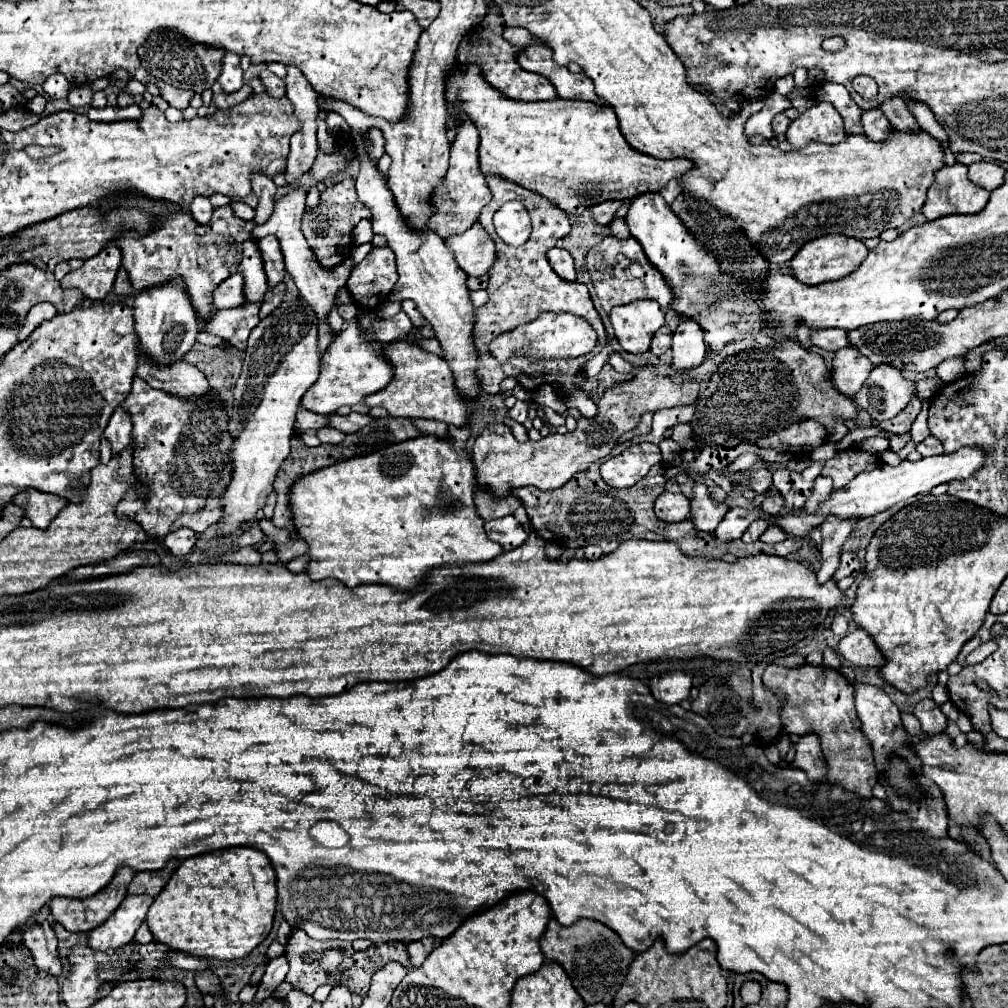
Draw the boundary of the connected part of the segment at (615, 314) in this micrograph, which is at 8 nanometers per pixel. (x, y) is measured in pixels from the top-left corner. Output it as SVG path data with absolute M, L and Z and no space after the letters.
M632 301L610 311L616 339L628 353L650 349L652 335L664 325L664 311L656 301Z

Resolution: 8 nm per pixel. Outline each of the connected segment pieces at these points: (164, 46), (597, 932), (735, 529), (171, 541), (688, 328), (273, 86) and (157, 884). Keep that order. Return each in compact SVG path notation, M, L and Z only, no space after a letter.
M158 31L148 37L148 41L138 49L138 55L142 59L142 65L148 73L154 77L180 87L180 89L192 89L194 93L202 93L204 89L210 89L212 83L218 79L222 71L222 57L224 49L212 49L198 43L188 43L184 37L172 33L172 31Z
M552 917L540 939L540 947L548 961L556 961L564 967L586 1003L612 1003L634 959L634 951L624 945L620 935L596 919L578 919L566 927Z
M736 507L736 509L730 509L726 513L726 517L722 519L722 523L716 527L714 535L722 541L734 541L734 539L740 539L744 535L744 531L748 529L748 525L754 521L754 519L768 519L768 515L758 514L755 511L748 511L748 509L742 509L742 507Z
M182 527L178 531L170 531L162 541L172 551L172 555L184 557L184 555L188 555L192 551L192 547L196 543L196 533L192 529Z
M682 319L678 329L674 331L672 341L672 365L676 369L690 369L702 363L706 355L704 331L696 319Z
M264 69L264 71L260 73L260 79L262 79L262 83L266 85L266 93L268 93L270 97L276 97L276 99L286 97L286 85L284 85L284 81L278 79L274 73L270 73L268 69Z
M170 867L160 869L160 871L138 871L134 875L132 885L128 887L128 895L150 895L150 897L156 897L162 891L162 887L168 883L170 875L172 875Z

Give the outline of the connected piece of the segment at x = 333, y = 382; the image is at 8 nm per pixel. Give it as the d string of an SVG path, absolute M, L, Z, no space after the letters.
M354 319L348 327L336 335L322 357L322 369L318 381L304 393L302 405L314 413L330 415L342 405L356 405L364 397L380 391L394 377L394 367L384 355L384 343L368 339L370 335L360 331L360 323Z

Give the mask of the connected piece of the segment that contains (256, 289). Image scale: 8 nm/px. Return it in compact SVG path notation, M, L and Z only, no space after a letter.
M246 239L242 243L242 249L244 249L244 259L238 265L238 271L244 277L244 299L246 299L246 303L258 303L258 301L262 301L264 293L268 291L264 261L260 257L256 239Z

